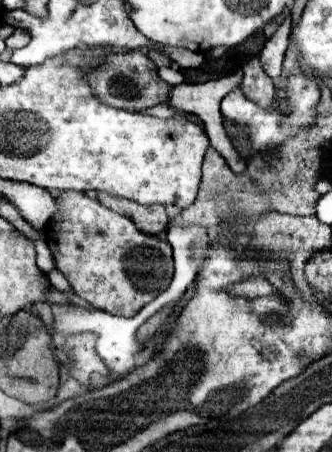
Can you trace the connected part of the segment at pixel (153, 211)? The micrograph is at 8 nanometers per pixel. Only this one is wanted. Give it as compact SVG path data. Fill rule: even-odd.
M98 193L98 201L104 207L118 211L120 215L128 215L136 223L136 227L140 227L148 235L160 237L162 231L166 231L166 227L168 227L168 215L166 215L164 205L148 205L146 207L146 205L132 203L124 197L114 197L108 193Z

